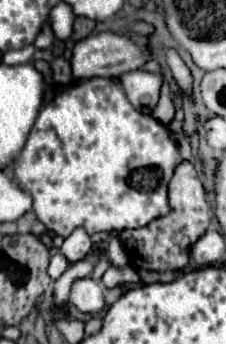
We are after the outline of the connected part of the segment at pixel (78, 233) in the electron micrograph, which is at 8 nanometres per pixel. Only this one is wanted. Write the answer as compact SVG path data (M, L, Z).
M75 229L63 243L61 253L69 259L69 263L73 261L81 261L81 257L87 257L93 249L91 237L85 233L85 229Z

